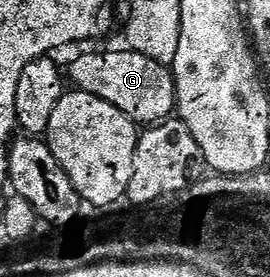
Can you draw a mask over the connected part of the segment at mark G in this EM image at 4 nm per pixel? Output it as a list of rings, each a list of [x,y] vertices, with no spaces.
[[[129,47],[121,48],[111,53],[86,53],[76,58],[70,65],[70,73],[68,69],[69,84],[71,81],[75,90],[91,93],[104,99],[104,103],[112,103],[112,107],[120,107],[120,111],[139,127],[171,120],[178,104],[171,66],[156,63],[156,59],[148,59],[148,55],[140,55]]]

